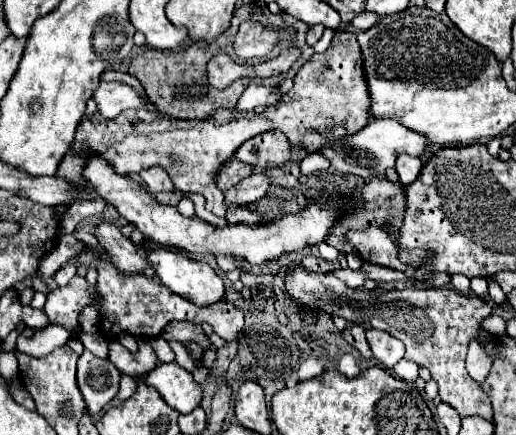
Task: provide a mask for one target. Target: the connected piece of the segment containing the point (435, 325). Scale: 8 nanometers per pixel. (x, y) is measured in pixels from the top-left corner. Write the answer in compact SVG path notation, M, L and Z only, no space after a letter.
M295 267L291 277L285 277L285 287L289 297L303 305L311 305L327 311L329 315L339 315L351 323L371 325L383 329L393 337L405 343L405 359L415 361L419 367L427 367L431 377L439 385L439 397L443 403L449 403L455 411L465 417L485 417L491 419L491 403L465 369L467 345L473 337L479 341L487 339L489 333L481 331L481 321L491 315L493 307L477 295L461 295L451 287L439 289L395 289L371 293L365 289L347 289L343 281L333 275L313 273L305 267Z

